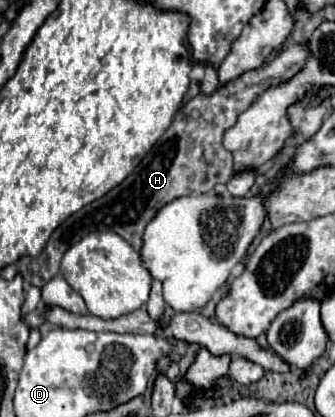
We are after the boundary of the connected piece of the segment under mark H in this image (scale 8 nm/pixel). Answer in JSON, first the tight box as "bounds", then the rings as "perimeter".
{"bounds":[17,42,311,288],"perimeter":[[[307,42],[293,44],[289,48],[283,48],[271,62],[263,64],[263,68],[251,70],[239,76],[237,80],[231,80],[229,84],[217,88],[213,96],[197,94],[187,104],[183,104],[181,110],[175,114],[169,130],[117,188],[113,188],[103,198],[87,204],[85,208],[69,216],[53,232],[47,248],[35,260],[23,256],[17,262],[21,276],[29,280],[33,286],[41,288],[59,274],[61,258],[67,252],[67,248],[79,242],[89,232],[115,232],[123,236],[139,252],[143,246],[145,226],[155,218],[155,212],[159,212],[163,204],[169,204],[179,196],[211,192],[215,184],[227,184],[227,180],[233,176],[233,156],[221,144],[223,132],[231,128],[231,124],[235,124],[235,120],[239,118],[239,112],[245,112],[267,88],[287,82],[291,80],[291,76],[301,72],[303,64],[307,62],[307,56],[311,56]]]}

